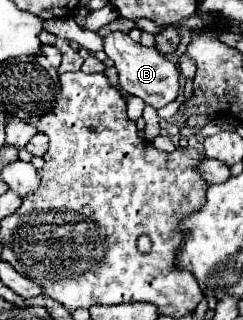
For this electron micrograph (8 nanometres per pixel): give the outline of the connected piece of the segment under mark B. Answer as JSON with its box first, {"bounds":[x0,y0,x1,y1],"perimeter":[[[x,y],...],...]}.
{"bounds":[104,31,178,109],"perimeter":[[[114,31],[104,37],[104,53],[114,61],[120,85],[126,93],[140,97],[148,105],[156,105],[156,109],[172,103],[178,97],[178,65],[158,53],[158,49],[132,41],[124,31]]]}

